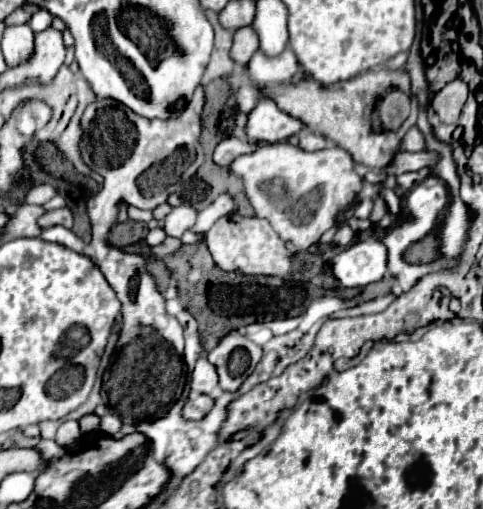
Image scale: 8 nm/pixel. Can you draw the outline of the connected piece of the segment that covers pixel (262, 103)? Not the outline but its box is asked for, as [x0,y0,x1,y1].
[246,99,304,143]

